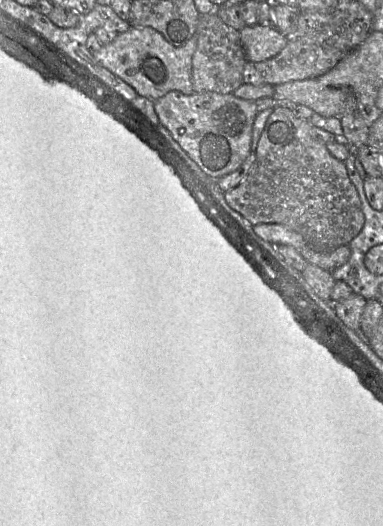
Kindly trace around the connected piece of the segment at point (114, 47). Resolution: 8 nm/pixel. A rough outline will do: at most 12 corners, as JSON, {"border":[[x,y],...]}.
{"border":[[130,27],[93,54],[141,96],[195,93],[197,29]]}

